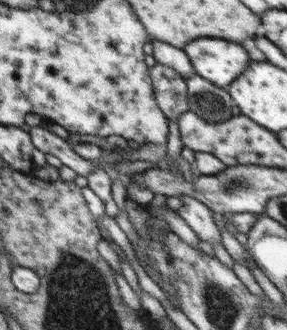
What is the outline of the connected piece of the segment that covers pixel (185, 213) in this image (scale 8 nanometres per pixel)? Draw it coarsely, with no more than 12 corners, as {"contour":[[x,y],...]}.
{"contour":[[192,196],[176,210],[201,240],[221,242],[213,212]]}

